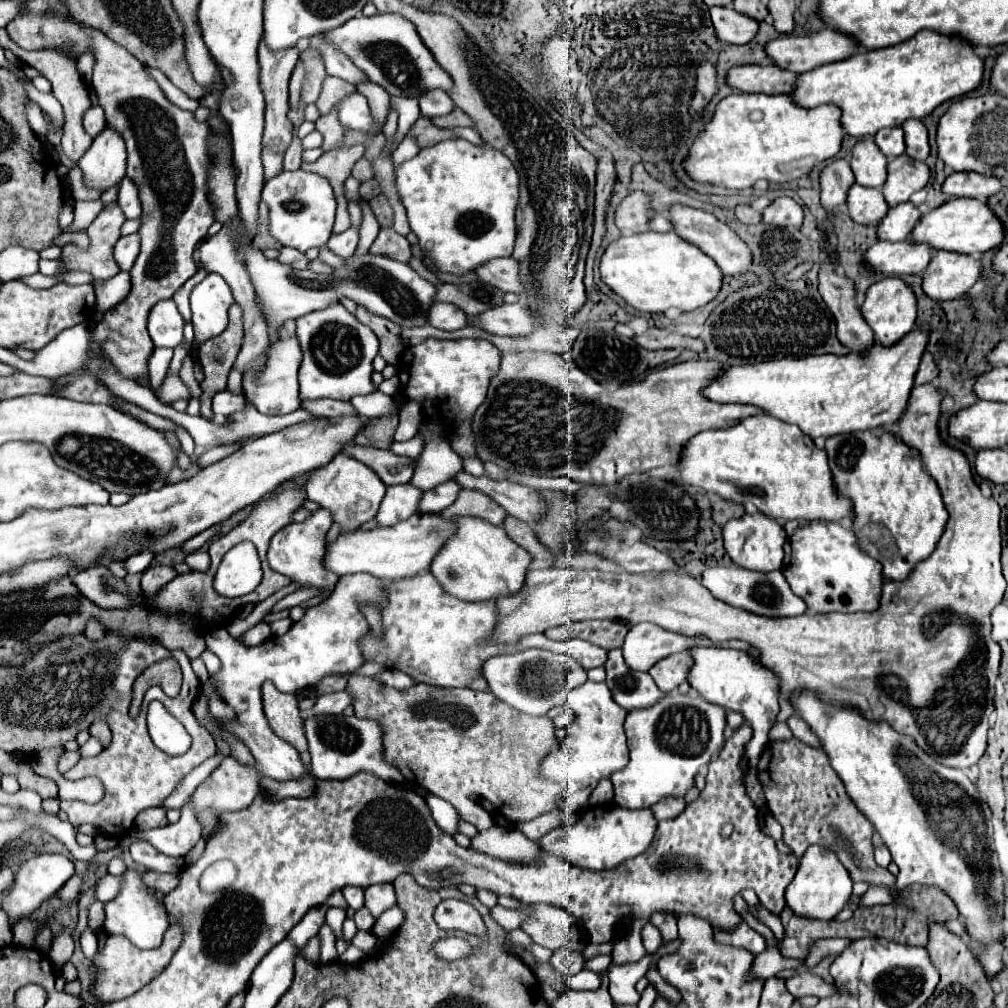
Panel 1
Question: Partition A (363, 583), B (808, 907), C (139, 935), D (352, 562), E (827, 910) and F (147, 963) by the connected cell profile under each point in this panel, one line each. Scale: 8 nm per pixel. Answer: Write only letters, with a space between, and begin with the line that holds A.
A
B E
C
D
F

